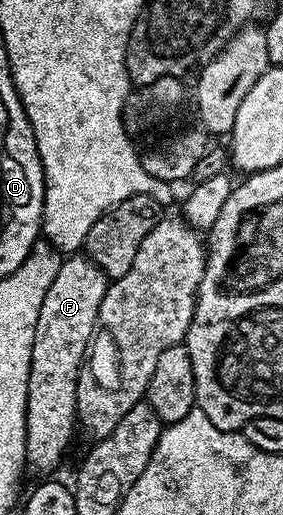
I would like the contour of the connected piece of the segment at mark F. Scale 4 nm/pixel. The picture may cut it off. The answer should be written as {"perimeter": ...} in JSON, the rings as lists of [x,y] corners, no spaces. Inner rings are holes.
{"perimeter":[[[67,256],[60,261],[57,276],[53,276],[45,300],[41,300],[31,353],[25,416],[27,462],[39,470],[53,469],[62,460],[71,433],[76,433],[79,371],[84,369],[85,355],[97,330],[99,305],[108,285],[107,275],[90,258]]]}

